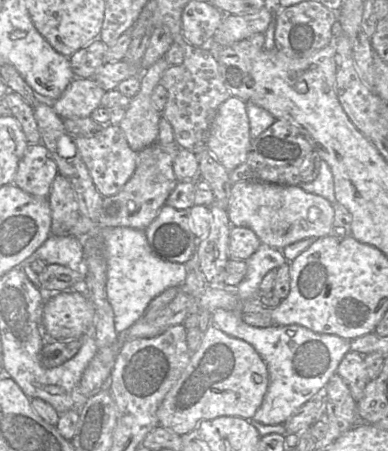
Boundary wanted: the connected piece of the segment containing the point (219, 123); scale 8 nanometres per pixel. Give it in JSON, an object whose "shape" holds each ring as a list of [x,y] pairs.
{"shape":[[[230,96],[218,107],[206,145],[228,171],[245,162],[251,145],[247,102]]]}

